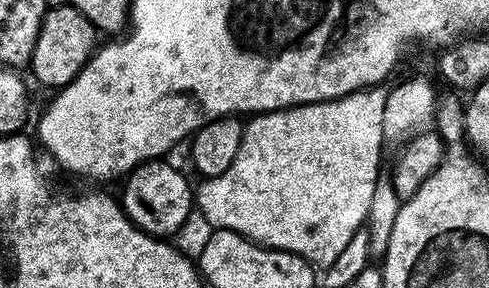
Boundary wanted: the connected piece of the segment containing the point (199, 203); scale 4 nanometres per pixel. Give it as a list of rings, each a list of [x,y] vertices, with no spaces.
[[[381,87],[372,89],[360,89],[354,93],[349,93],[339,99],[330,101],[320,101],[310,105],[293,105],[289,109],[277,109],[273,113],[259,113],[250,116],[244,122],[245,134],[243,143],[239,143],[239,152],[235,155],[235,160],[223,175],[210,177],[202,180],[195,189],[195,205],[205,216],[205,221],[209,227],[218,229],[230,229],[239,235],[248,237],[249,240],[257,242],[259,245],[266,245],[269,249],[282,249],[288,253],[297,253],[304,261],[308,261],[314,267],[328,267],[339,259],[339,251],[347,247],[347,242],[355,231],[359,231],[368,222],[369,208],[371,207],[371,195],[375,195],[381,173],[381,145],[386,144],[383,135],[383,107],[385,106],[386,90]]]

